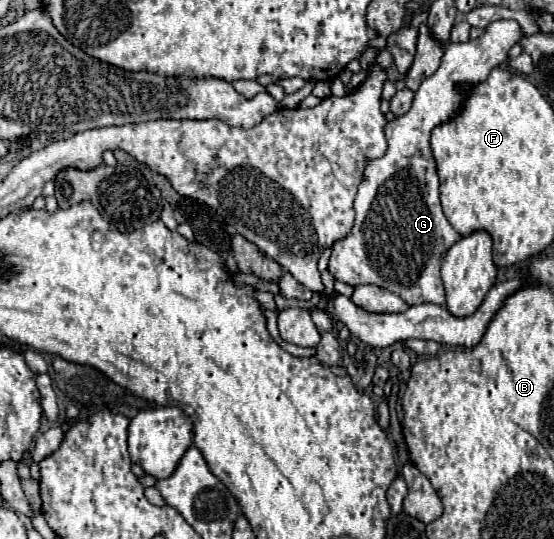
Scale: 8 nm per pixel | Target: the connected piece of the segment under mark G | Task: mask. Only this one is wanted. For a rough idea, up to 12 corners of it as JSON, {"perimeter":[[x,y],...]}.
{"perimeter":[[494,21],[450,43],[366,163],[354,229],[328,271],[406,303],[444,303],[460,239],[440,207],[430,133],[508,59]]}

